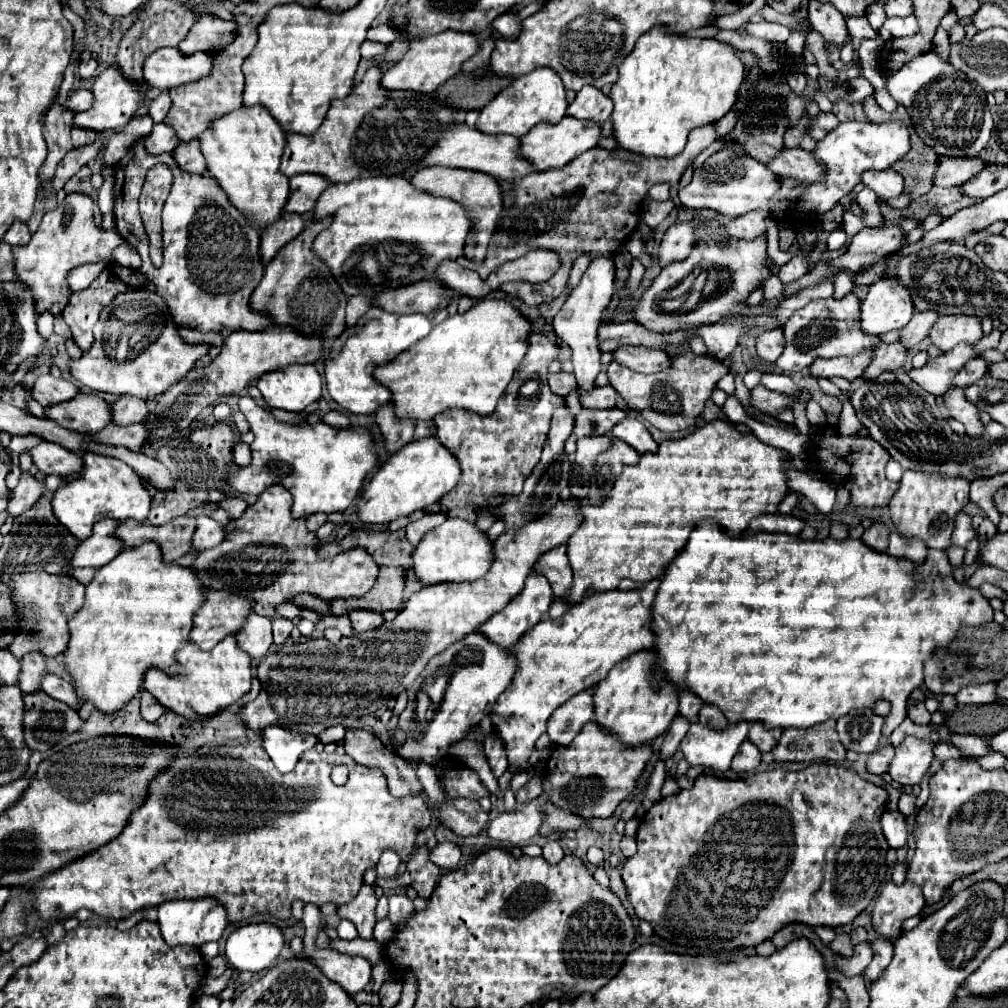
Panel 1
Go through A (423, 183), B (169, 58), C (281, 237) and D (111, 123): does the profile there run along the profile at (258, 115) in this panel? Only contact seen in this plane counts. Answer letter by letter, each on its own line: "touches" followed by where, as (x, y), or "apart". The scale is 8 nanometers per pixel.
A: apart
B: apart
C: touches (273, 222)
D: apart

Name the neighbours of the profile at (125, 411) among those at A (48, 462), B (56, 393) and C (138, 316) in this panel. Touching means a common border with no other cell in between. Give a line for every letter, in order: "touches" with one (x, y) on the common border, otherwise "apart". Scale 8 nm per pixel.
A: apart
B: apart
C: touches (133, 396)

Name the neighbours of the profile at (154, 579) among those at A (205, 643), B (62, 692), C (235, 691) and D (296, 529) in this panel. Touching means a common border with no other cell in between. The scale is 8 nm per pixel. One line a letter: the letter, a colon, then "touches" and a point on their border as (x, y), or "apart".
A: touches (193, 614)
B: touches (75, 694)
C: touches (164, 671)
D: touches (197, 577)

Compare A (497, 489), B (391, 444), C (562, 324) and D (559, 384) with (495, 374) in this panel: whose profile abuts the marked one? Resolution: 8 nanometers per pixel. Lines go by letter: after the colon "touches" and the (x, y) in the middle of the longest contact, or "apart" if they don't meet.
A: touches (496, 403)
B: touches (396, 417)
C: apart
D: apart

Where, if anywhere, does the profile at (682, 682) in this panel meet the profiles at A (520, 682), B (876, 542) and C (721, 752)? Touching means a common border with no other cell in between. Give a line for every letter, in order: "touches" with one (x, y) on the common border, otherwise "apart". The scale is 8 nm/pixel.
A: touches (651, 616)
B: touches (871, 547)
C: touches (739, 722)

